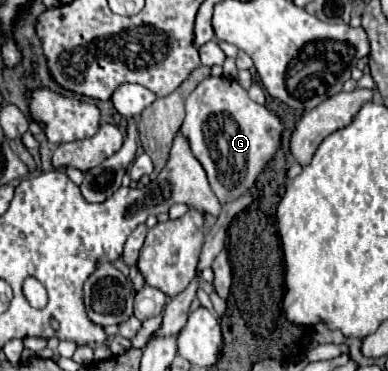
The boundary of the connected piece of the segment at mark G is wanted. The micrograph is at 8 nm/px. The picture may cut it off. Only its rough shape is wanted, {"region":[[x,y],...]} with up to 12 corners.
{"region":[[205,78],[181,134],[221,204],[247,194],[283,122],[233,78]]}

